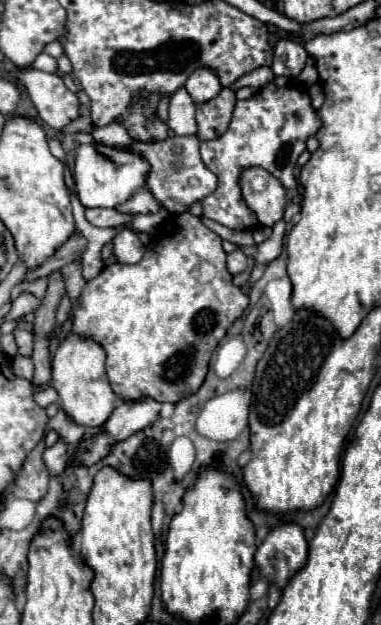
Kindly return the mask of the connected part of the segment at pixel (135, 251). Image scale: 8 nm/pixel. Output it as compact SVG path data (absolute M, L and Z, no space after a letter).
M121 228L119 234L113 238L113 254L121 264L135 264L143 258L145 246L133 230Z

